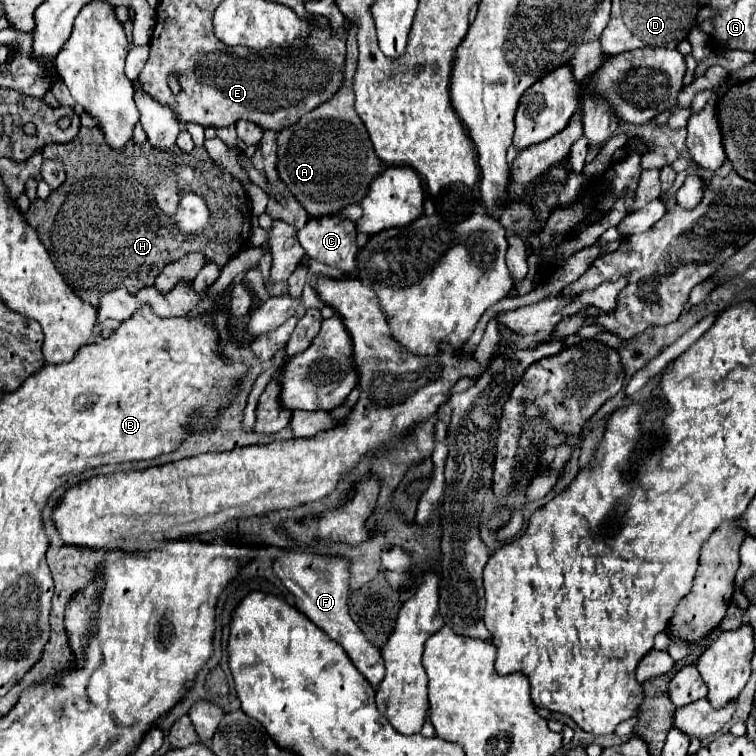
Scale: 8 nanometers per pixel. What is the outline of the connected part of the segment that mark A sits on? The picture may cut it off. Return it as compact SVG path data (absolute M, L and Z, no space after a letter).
M349 27L343 85L329 101L305 113L295 125L287 127L277 139L279 177L287 185L287 189L297 197L297 201L305 207L305 211L309 211L311 217L335 215L347 205L359 203L365 197L369 183L383 169L383 163L379 161L379 157L375 157L373 145L369 143L367 129L353 109L351 81L355 73L355 63L357 63L357 41L355 29Z

